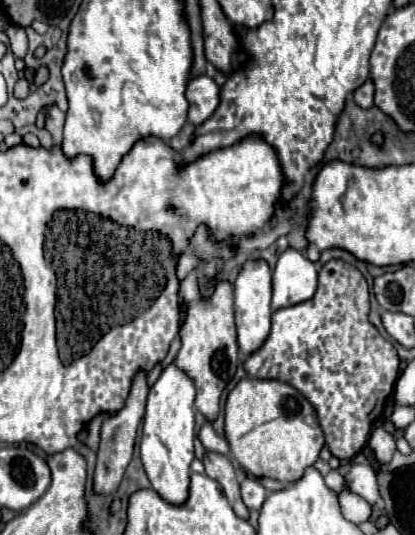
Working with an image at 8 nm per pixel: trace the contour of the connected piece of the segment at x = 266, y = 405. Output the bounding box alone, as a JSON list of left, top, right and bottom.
[224,378,324,482]

